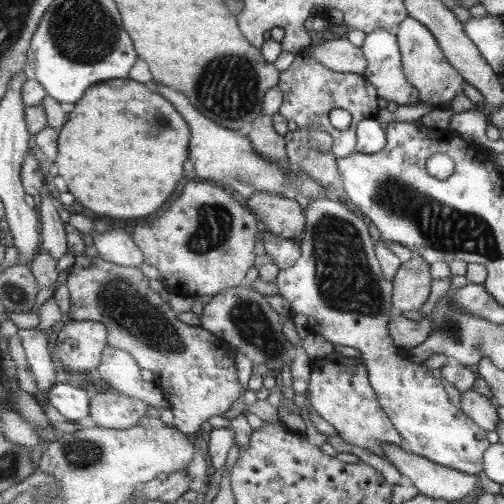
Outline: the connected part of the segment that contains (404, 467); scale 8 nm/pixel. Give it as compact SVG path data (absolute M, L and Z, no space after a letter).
M384 442L382 444L383 458L393 465L403 476L407 476L412 485L417 488L418 493L427 498L441 498L446 501L459 501L463 496L467 496L478 485L477 477L472 474L460 473L459 471L441 466L431 462L430 459L423 458L417 454L407 451L403 446Z

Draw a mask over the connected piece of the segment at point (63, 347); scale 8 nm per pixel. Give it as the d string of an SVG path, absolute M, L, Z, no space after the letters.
M70 320L58 334L54 353L69 370L86 373L100 367L108 345L108 329L101 322Z

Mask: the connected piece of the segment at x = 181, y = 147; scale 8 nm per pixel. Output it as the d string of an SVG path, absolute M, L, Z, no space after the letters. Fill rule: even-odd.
M114 79L86 91L60 130L57 164L61 176L77 200L97 214L143 218L155 212L183 176L189 142L185 122L165 98L149 92L143 83Z

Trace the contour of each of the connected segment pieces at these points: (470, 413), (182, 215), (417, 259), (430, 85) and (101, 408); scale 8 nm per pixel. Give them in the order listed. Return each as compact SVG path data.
M470 389L460 393L460 409L481 430L486 430L486 432L495 430L495 424L498 421L495 406L475 390Z
M187 182L163 216L131 232L141 251L142 262L153 266L169 294L185 297L215 296L239 286L253 264L253 234L257 230L253 214L208 182Z
M417 254L400 263L393 275L393 312L419 311L429 294L432 278L429 275L429 264Z
M404 18L398 24L394 36L400 53L403 77L407 85L417 90L418 101L444 107L458 92L463 92L462 84L465 81L447 64L435 38L420 22L413 18Z
M119 391L96 392L92 395L90 416L96 426L127 430L146 416L145 402Z

